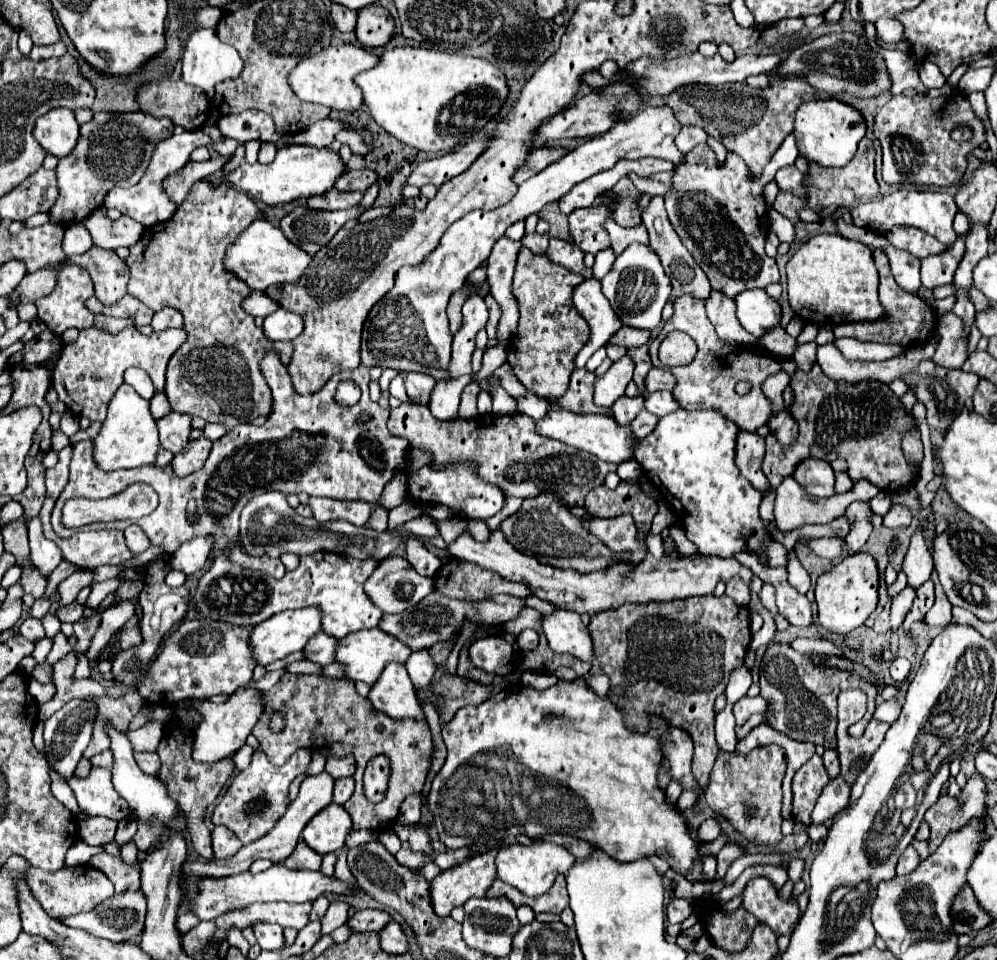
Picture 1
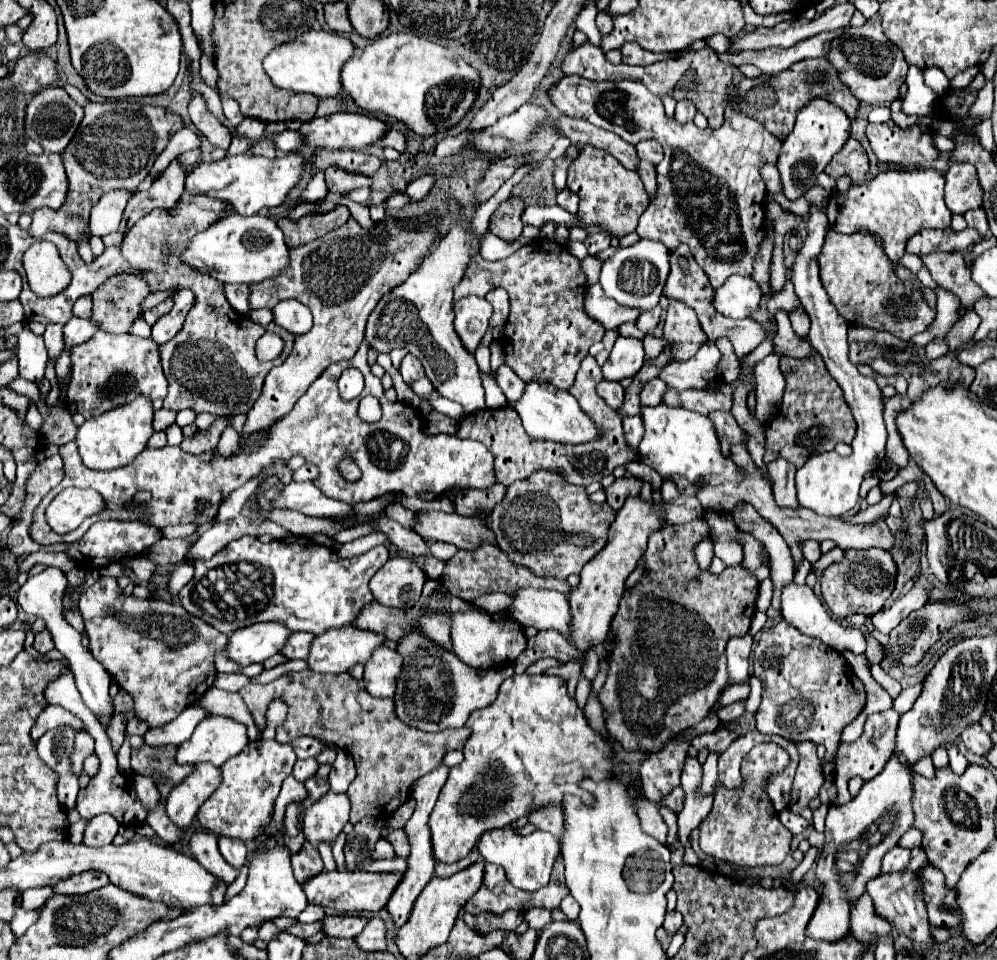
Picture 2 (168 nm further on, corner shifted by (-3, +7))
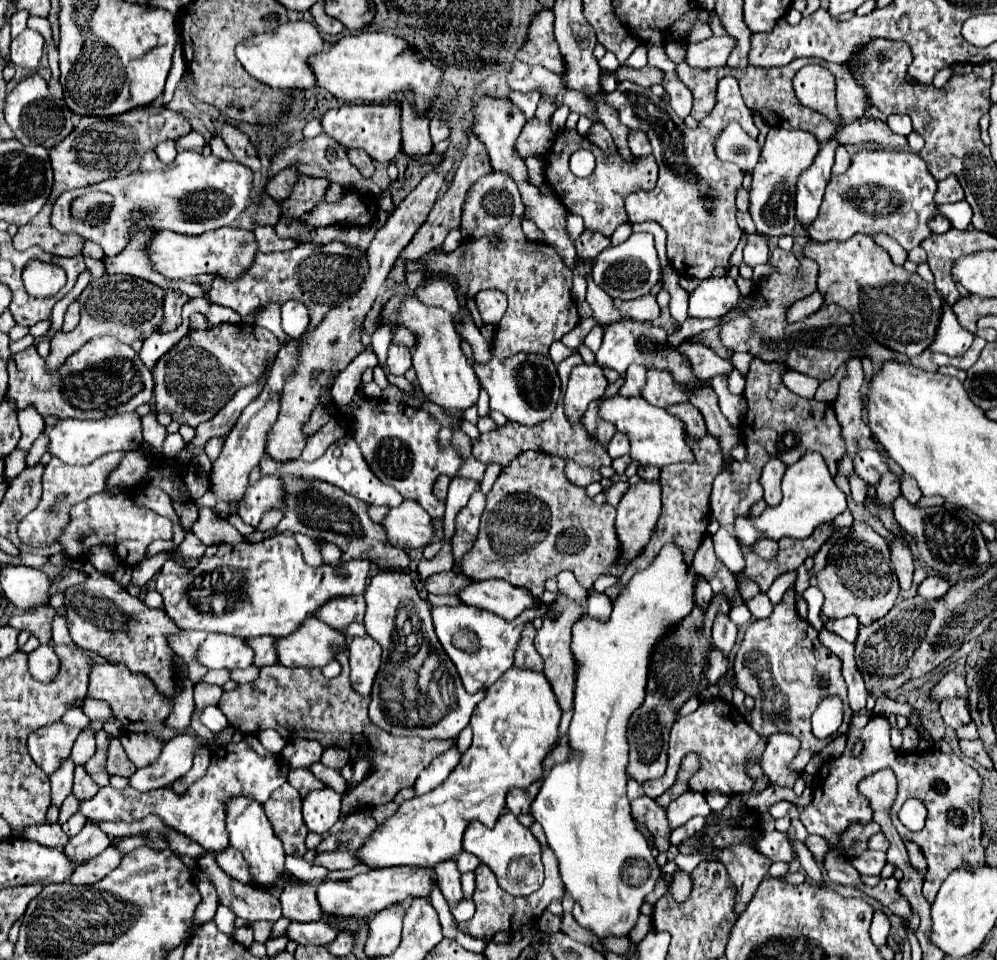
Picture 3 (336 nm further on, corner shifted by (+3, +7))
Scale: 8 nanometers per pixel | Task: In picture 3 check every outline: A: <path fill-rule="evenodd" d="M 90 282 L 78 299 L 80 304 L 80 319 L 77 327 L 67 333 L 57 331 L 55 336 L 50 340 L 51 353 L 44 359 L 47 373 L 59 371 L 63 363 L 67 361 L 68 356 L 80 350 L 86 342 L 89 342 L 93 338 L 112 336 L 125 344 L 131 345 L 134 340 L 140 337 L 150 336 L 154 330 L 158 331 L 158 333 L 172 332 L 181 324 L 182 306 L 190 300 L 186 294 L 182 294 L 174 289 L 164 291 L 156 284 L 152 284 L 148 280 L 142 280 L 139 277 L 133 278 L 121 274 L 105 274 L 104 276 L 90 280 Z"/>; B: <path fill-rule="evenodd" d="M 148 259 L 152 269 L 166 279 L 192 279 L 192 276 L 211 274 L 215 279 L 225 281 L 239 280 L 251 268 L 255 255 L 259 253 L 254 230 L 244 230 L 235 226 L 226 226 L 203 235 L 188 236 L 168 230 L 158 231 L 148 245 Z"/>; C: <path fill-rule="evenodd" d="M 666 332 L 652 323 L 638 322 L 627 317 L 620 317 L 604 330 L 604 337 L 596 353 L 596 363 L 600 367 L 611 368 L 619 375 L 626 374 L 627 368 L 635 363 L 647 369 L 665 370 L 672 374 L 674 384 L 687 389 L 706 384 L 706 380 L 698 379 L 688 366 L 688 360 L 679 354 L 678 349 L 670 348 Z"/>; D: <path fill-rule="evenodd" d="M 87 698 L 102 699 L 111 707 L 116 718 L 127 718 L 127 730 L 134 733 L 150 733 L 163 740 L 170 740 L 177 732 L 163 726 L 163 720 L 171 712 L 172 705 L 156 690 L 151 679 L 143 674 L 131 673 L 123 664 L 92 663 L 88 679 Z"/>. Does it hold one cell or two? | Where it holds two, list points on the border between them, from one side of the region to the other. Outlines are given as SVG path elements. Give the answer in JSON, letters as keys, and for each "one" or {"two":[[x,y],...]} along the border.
{"A":{"two":[[164,291],[162,321],[155,329]]},"B":"one","C":"one","D":"one"}

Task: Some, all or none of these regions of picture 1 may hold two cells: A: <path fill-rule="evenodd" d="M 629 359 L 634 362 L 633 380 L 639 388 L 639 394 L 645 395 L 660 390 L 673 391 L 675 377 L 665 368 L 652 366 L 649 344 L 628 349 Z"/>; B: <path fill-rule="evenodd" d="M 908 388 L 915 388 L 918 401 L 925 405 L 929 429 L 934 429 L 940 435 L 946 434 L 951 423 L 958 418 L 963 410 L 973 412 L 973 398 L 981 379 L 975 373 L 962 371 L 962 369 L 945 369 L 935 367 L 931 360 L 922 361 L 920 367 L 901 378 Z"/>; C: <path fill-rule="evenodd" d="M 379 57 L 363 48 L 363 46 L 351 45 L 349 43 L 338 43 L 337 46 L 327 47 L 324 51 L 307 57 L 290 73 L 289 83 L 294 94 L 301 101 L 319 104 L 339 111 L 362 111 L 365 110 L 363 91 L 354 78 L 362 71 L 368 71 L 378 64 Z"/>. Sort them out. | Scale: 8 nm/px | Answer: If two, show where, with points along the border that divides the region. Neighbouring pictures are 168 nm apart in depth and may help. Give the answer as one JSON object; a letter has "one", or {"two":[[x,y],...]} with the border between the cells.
{"A":{"two":[[653,366],[643,379],[645,392]]},"B":"one","C":"one"}

